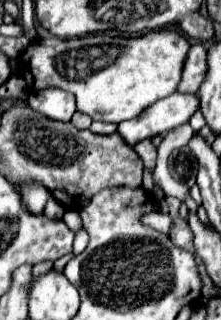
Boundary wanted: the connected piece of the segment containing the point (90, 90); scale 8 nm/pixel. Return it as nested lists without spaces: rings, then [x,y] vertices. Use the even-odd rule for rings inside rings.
[[[150,30],[134,38],[122,38],[110,34],[86,34],[80,38],[50,36],[36,40],[32,46],[28,46],[28,50],[24,50],[24,54],[20,56],[20,62],[22,62],[22,74],[30,88],[42,90],[46,86],[60,86],[76,96],[78,110],[88,114],[92,120],[120,124],[124,120],[136,118],[154,102],[174,94],[174,90],[180,84],[188,50],[190,50],[188,38],[176,30]],[[94,46],[102,48],[104,54],[100,58],[94,58]]]

